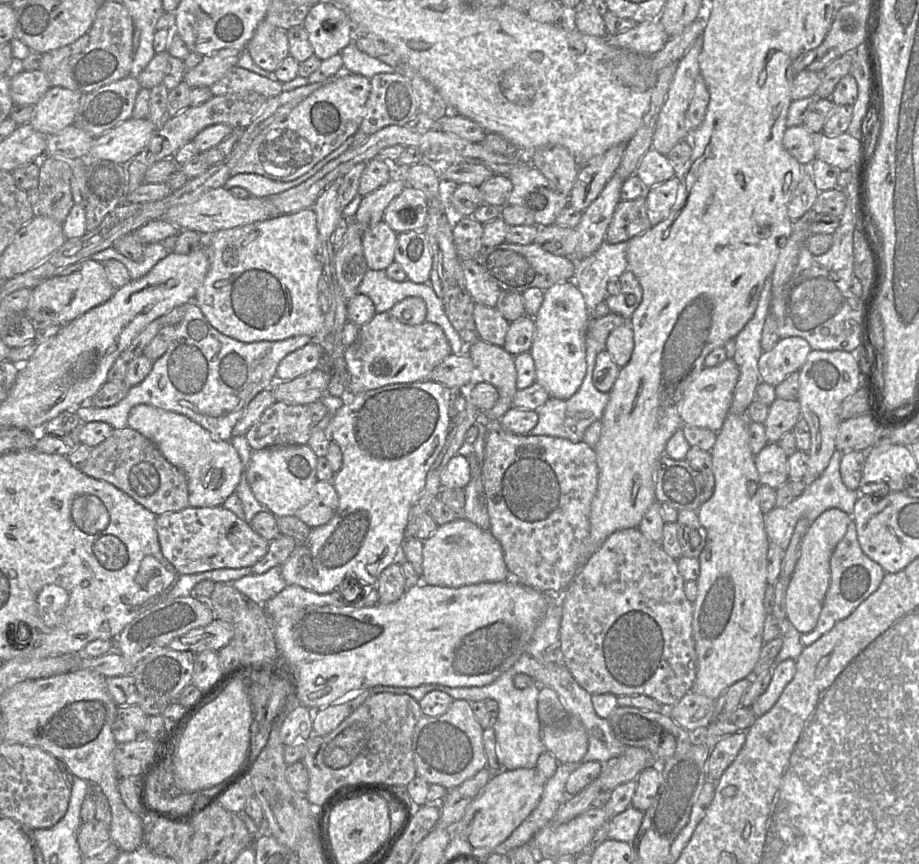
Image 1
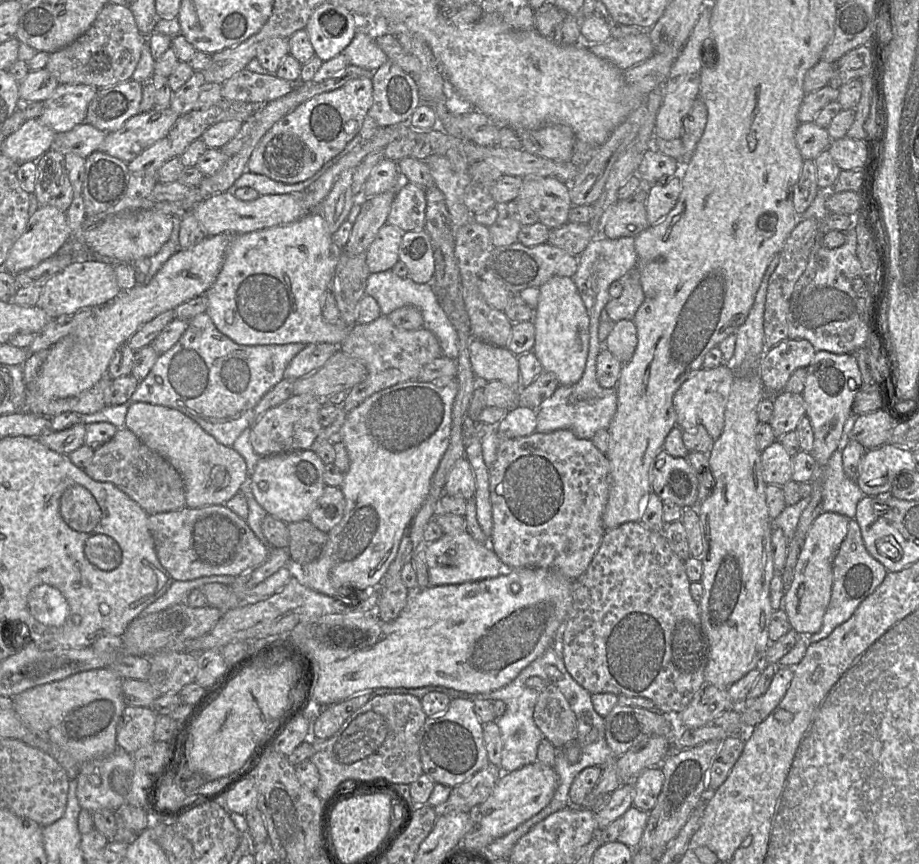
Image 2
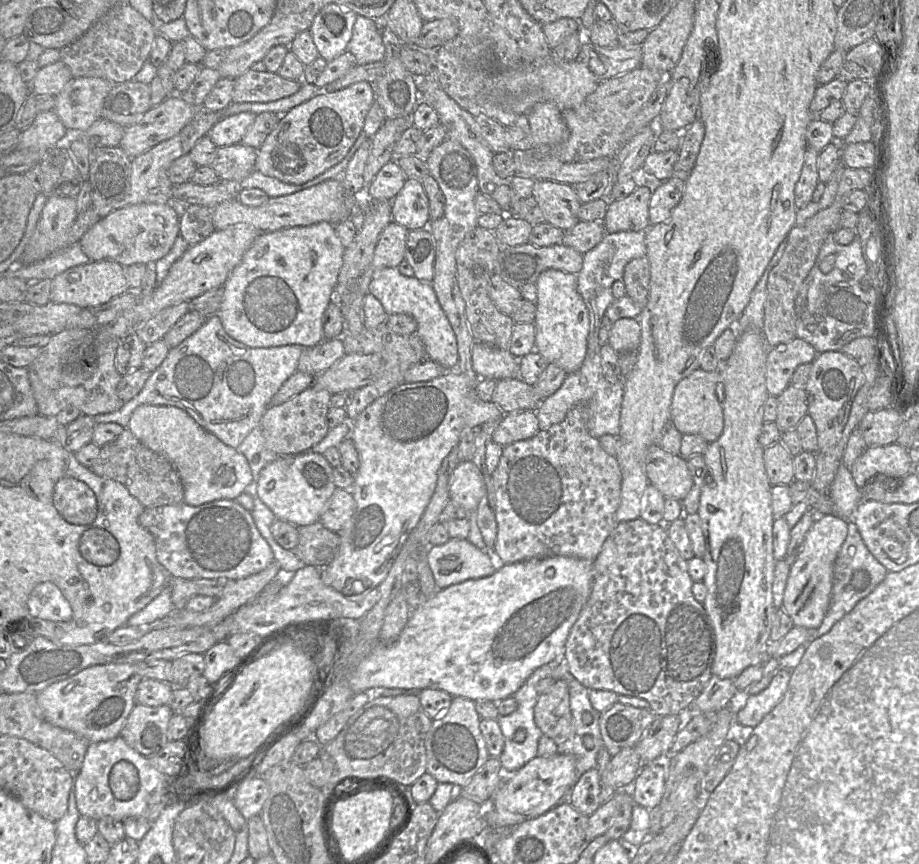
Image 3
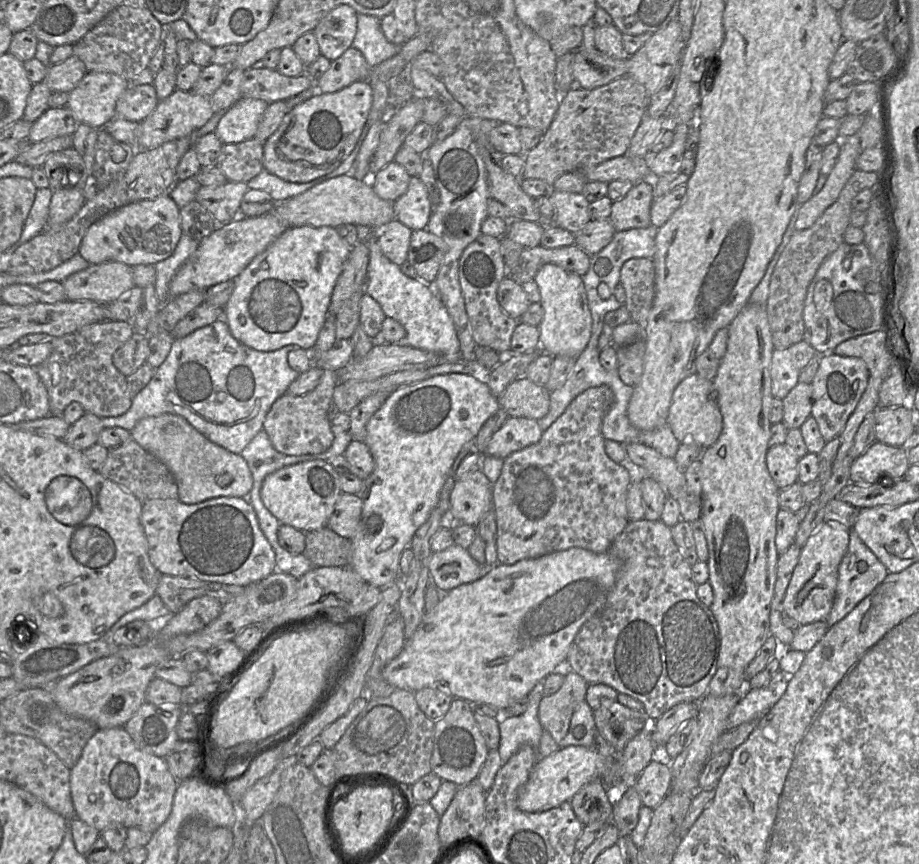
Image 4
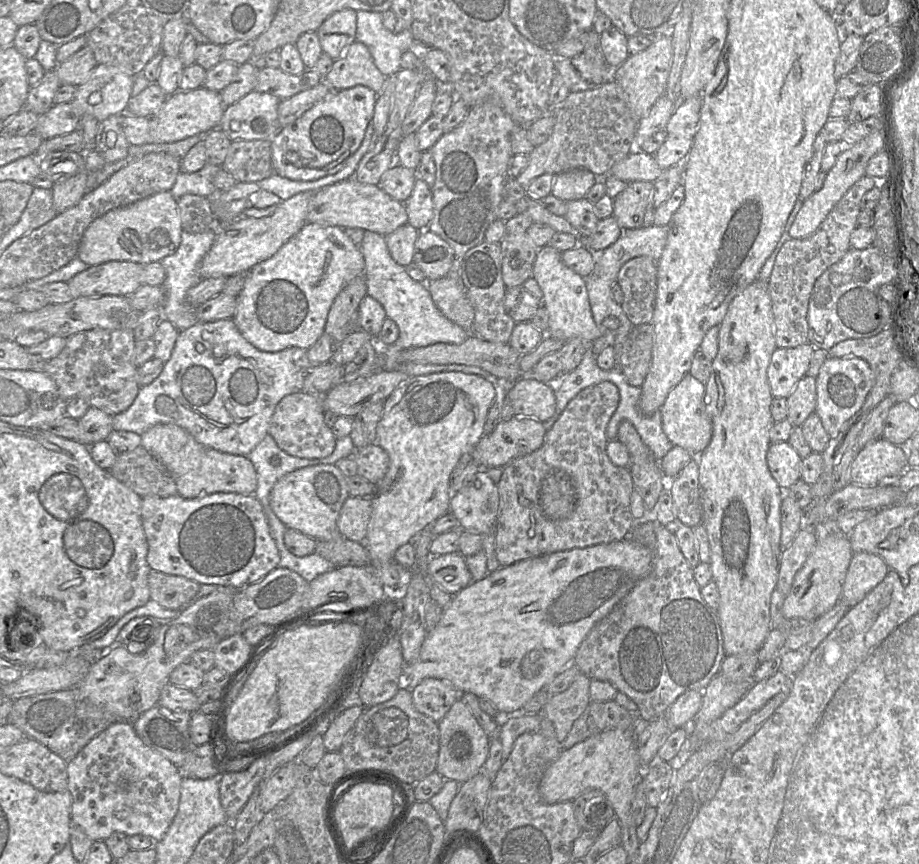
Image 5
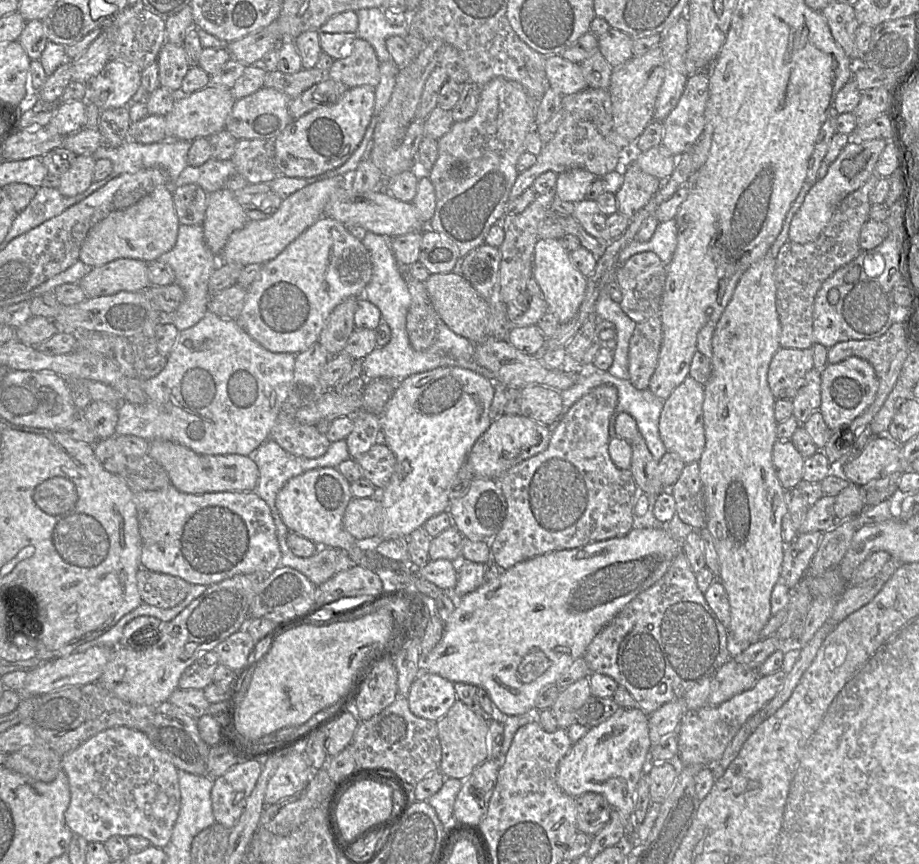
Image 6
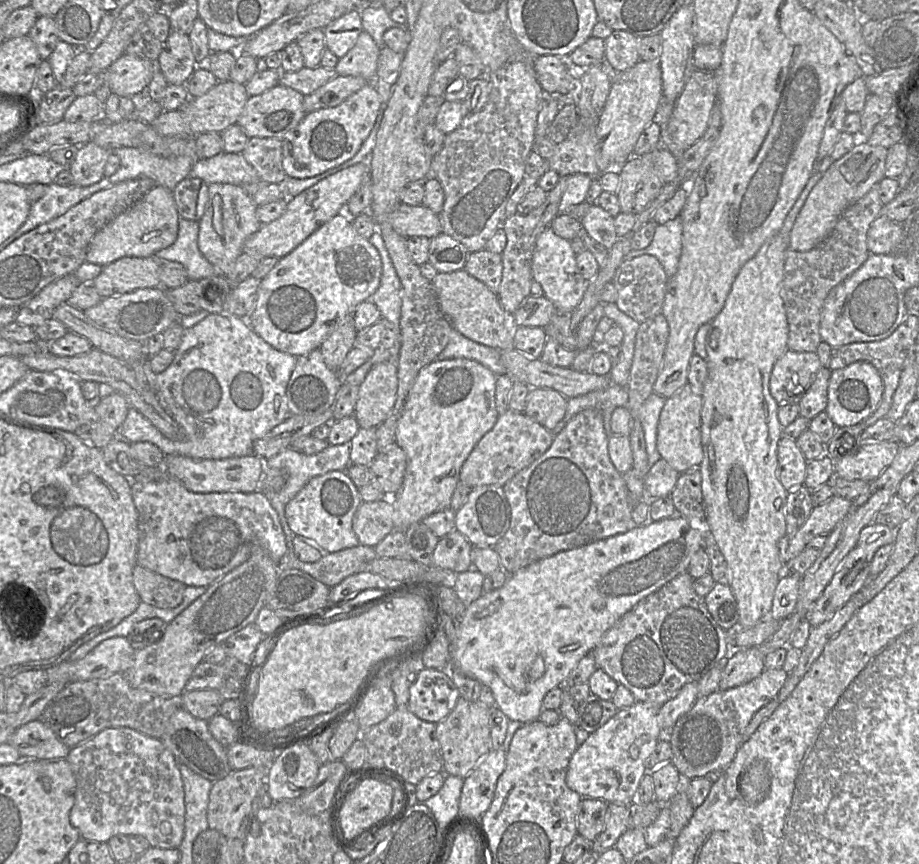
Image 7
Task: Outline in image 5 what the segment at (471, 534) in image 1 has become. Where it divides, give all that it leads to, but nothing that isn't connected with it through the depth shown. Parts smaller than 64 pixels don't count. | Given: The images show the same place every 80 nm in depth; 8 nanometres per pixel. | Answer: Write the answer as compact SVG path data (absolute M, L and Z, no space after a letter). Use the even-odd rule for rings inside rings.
M459 552L431 556L427 571L450 595L455 595L472 582L465 558Z

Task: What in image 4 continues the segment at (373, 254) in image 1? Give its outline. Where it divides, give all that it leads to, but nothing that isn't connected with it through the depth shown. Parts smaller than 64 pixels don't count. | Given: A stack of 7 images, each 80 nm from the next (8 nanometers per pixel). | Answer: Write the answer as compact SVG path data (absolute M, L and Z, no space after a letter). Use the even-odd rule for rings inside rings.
M393 219L375 234L382 253L393 263L401 266L408 257L412 230Z

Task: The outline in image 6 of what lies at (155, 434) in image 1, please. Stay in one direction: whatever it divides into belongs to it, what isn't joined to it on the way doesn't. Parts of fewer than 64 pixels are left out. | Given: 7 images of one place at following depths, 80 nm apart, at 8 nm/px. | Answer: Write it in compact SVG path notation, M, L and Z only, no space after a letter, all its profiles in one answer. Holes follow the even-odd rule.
M167 440L150 441L149 453L167 471L171 484L181 492L204 494L222 491L256 492L259 471L253 457L248 455L201 455Z

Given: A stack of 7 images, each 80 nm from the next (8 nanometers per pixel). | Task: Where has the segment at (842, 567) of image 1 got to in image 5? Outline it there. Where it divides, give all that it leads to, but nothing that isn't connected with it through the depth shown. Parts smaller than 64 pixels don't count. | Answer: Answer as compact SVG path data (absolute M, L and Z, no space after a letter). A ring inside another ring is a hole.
M859 552L852 555L840 595L840 603L851 608L858 604L885 578L889 571L876 554Z

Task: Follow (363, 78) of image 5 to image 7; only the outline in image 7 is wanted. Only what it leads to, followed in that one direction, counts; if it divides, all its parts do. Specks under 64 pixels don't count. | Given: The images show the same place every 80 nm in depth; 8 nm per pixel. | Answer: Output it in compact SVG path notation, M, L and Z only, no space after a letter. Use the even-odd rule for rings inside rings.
M363 30L354 46L338 60L335 66L337 75L359 76L374 85L380 49L371 35Z

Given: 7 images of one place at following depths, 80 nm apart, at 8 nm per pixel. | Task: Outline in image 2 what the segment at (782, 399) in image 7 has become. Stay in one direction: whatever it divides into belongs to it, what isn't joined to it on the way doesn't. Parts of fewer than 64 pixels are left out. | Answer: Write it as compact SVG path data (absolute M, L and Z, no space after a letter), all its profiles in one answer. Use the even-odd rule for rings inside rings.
M786 339L766 349L759 361L759 376L768 392L782 392L797 368L807 368L815 349L806 339Z

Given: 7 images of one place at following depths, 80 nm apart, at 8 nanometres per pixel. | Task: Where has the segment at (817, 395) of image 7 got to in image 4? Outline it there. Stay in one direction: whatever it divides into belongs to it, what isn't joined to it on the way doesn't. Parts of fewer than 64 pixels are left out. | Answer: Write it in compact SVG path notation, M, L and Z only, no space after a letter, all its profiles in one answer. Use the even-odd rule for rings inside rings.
M798 382L786 397L782 399L782 402L782 423L787 429L799 429L804 421L811 416L812 385Z

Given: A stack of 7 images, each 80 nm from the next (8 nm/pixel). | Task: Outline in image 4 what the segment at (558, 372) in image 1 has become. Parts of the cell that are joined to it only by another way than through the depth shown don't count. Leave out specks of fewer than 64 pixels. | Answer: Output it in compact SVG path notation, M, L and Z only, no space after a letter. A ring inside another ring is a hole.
M545 264L534 277L544 310L538 326L542 353L552 357L567 356L576 359L585 349L591 336L592 317L588 306L584 283L580 275L555 264Z

